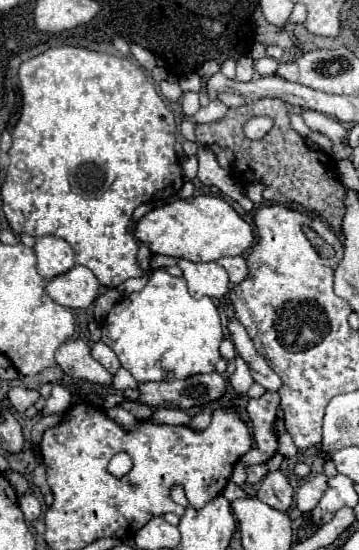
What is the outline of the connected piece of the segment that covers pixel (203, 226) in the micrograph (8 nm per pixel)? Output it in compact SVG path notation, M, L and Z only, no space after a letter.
M212 195L190 197L186 201L178 199L152 209L138 221L136 229L130 229L130 233L138 241L144 241L156 255L186 257L190 261L218 261L226 255L244 255L254 243L252 225L246 223L222 197Z

